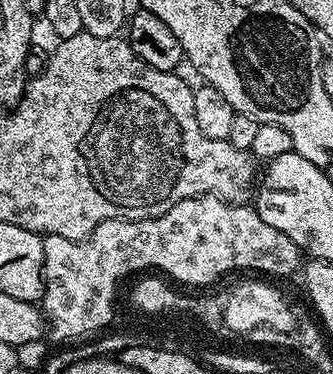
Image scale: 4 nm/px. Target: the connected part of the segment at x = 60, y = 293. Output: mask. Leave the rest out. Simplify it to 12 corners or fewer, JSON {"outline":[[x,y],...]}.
{"outline":[[207,194],[86,239],[43,236],[50,335],[108,329],[147,267],[180,285],[297,274],[255,206]]}

